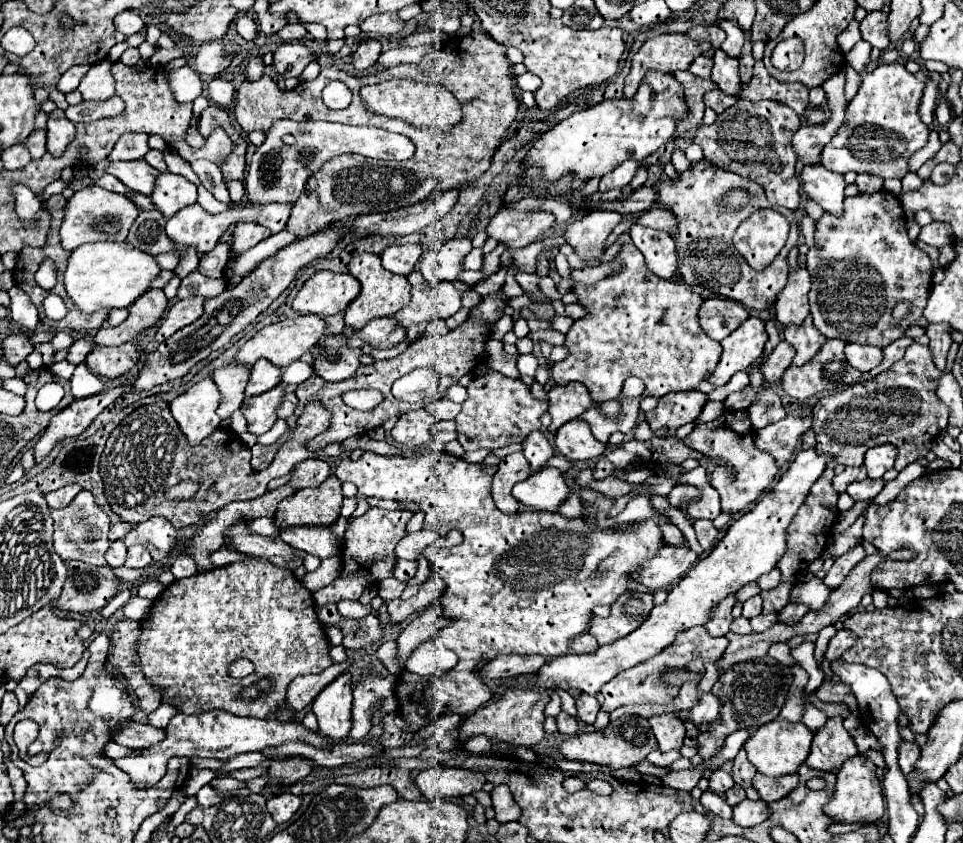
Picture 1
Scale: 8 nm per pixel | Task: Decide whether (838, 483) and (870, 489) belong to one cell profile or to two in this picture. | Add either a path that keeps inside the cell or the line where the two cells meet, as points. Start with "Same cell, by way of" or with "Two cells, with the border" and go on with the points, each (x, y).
Two cells, with the border (849, 485), (851, 483), (864, 481), (867, 478)

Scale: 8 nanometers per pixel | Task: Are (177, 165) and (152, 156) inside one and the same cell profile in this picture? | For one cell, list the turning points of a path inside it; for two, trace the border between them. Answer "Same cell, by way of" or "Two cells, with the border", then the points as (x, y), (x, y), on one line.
Two cells, with the border (163, 152), (164, 160), (167, 164), (167, 167), (169, 168), (169, 172)

